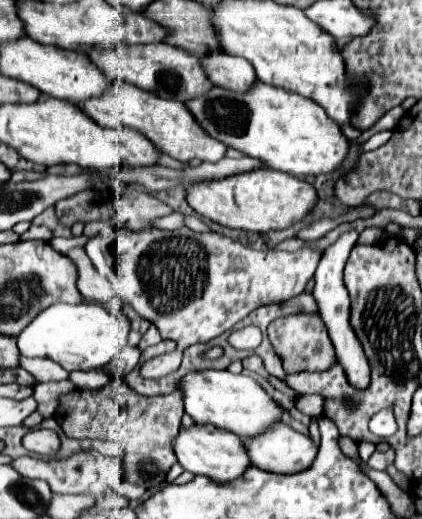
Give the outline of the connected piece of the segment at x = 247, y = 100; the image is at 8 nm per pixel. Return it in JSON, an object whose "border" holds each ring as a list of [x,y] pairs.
{"border":[[[256,81],[248,93],[212,87],[204,97],[186,101],[184,105],[212,139],[246,157],[258,159],[268,169],[296,177],[320,175],[334,171],[348,153],[348,139],[320,105],[298,93],[264,85],[262,81]]]}

